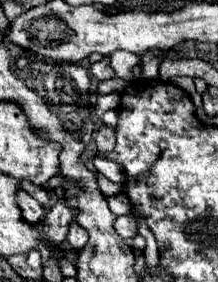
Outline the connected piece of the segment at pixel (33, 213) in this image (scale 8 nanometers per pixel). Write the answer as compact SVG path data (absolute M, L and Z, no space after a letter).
M18 190L16 192L16 202L18 202L18 206L20 206L20 210L22 210L22 216L24 216L24 220L26 222L42 222L42 218L44 218L44 208L38 204L38 200L34 200L26 190Z

